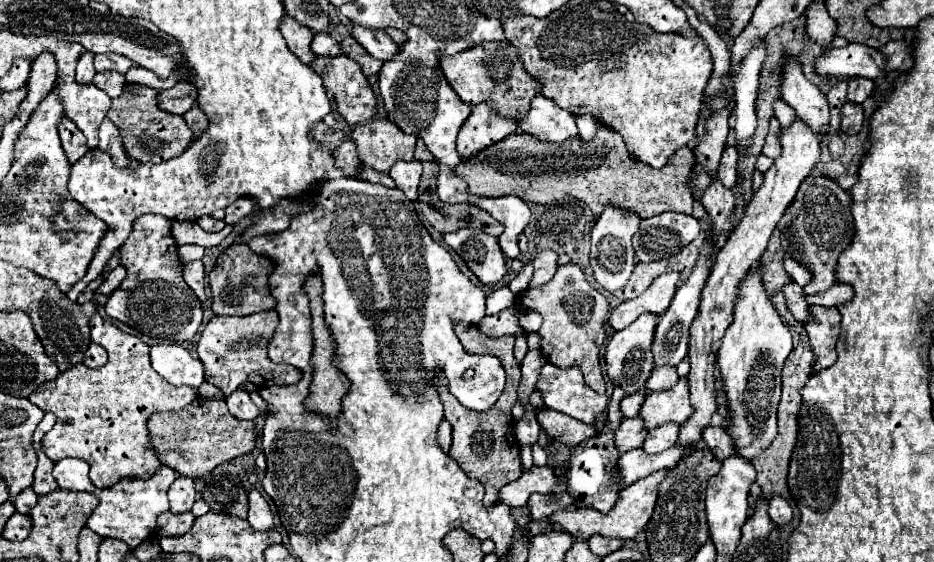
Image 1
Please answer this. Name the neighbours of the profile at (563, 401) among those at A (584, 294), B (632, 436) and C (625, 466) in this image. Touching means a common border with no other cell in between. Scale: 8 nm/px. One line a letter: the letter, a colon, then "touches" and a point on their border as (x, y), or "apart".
A: touches (581, 374)
B: apart
C: apart

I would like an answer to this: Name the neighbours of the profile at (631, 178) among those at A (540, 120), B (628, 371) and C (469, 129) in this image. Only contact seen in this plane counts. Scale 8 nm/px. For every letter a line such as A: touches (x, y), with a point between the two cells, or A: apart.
A: touches (546, 140)
B: apart
C: touches (490, 145)

